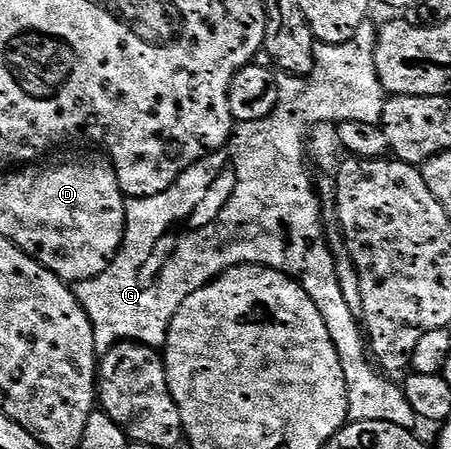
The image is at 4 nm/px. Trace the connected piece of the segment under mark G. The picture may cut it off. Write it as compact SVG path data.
M368 18L363 24L359 24L357 29L357 36L349 42L344 42L342 45L327 45L323 42L316 41L313 48L314 54L314 68L310 76L295 76L288 74L285 71L278 71L271 80L271 84L275 94L279 94L280 106L277 112L268 116L262 117L260 120L251 120L238 127L236 133L230 137L230 142L222 150L202 158L194 166L189 166L184 173L180 174L175 184L165 190L163 193L157 194L155 197L140 198L130 201L126 205L126 221L124 240L118 249L116 257L113 258L112 264L101 273L98 277L88 278L86 281L81 281L74 285L74 294L80 302L80 306L84 308L89 322L93 326L94 339L104 344L115 344L119 341L135 341L141 345L152 346L154 348L164 347L166 336L169 334L169 326L171 320L174 318L175 312L178 311L183 300L188 295L194 293L199 287L203 287L209 281L213 281L222 271L229 270L233 266L250 265L250 266L266 266L269 270L279 270L282 274L288 274L290 278L298 279L304 289L311 296L311 300L319 308L319 312L323 316L323 320L327 324L329 334L333 338L333 346L337 349L337 360L339 363L340 373L345 373L345 382L349 385L347 397L349 399L349 418L366 422L367 420L379 420L387 424L395 424L404 430L413 430L418 425L419 419L416 412L413 411L413 406L407 400L404 389L400 385L397 386L389 378L384 378L383 375L377 374L377 370L372 366L370 355L367 353L367 342L363 337L363 327L359 321L358 315L349 307L349 302L345 299L345 294L341 291L340 284L335 280L335 264L333 258L324 242L323 230L321 228L321 204L313 190L311 178L305 166L305 158L303 156L303 148L305 152L305 142L303 146L303 132L310 127L312 122L320 119L319 112L335 112L339 118L348 117L350 114L365 114L361 112L373 112L379 114L384 106L385 93L381 82L378 80L377 69L373 58L374 48L377 47L377 31L379 29L378 23L374 19Z

